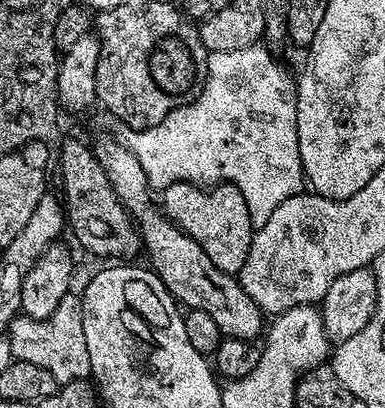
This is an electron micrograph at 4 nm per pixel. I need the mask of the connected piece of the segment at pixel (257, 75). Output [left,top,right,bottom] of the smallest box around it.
[128,44,307,228]

